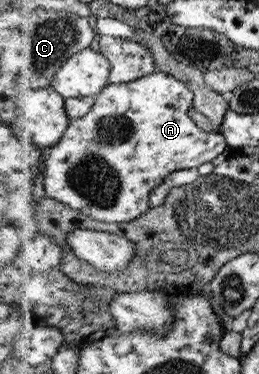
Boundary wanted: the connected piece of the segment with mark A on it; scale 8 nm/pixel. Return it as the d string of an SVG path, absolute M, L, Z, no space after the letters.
M159 70L133 82L111 82L97 96L93 111L83 118L73 119L61 142L47 150L43 195L83 210L85 214L103 222L133 222L148 213L153 207L151 193L161 186L170 174L199 168L207 162L213 163L231 148L223 133L203 130L192 117L196 94L188 82Z

